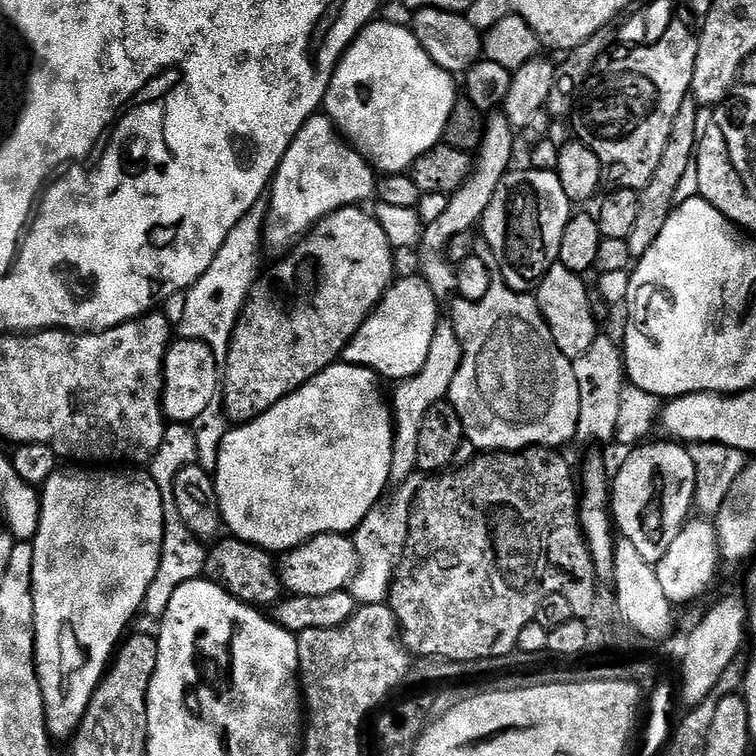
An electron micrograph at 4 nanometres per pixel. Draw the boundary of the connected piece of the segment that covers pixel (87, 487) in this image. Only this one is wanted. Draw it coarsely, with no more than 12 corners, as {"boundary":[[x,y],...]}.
{"boundary":[[60,466],[32,597],[71,741],[162,562],[147,471]]}

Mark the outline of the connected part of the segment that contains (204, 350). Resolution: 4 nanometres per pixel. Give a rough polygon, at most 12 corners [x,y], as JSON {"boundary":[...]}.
{"boundary":[[177,339],[164,359],[164,414],[191,425],[217,399],[210,345]]}

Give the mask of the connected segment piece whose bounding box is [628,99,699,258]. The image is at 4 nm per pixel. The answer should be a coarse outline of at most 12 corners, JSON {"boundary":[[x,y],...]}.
{"boundary":[[684,100],[658,170],[640,192],[628,239],[639,258],[654,246],[694,162],[698,113]]}

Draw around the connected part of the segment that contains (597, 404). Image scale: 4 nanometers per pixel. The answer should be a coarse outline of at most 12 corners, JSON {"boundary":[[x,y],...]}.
{"boundary":[[597,335],[573,361],[576,440],[615,441],[626,387],[619,343]]}

